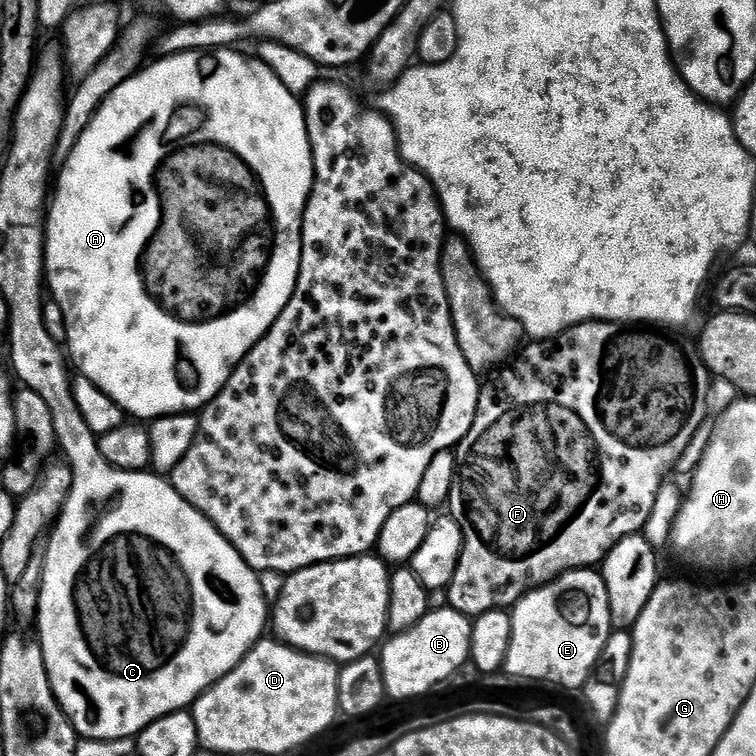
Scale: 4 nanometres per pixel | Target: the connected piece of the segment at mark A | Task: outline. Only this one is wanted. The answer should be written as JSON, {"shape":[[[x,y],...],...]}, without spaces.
{"shape":[[[218,48],[210,52],[179,52],[176,56],[165,56],[157,59],[157,64],[149,63],[140,69],[135,76],[130,77],[94,114],[90,126],[78,138],[74,150],[63,161],[60,172],[60,181],[55,181],[54,191],[50,196],[50,207],[46,212],[46,239],[44,241],[44,267],[46,269],[46,288],[50,293],[51,299],[62,306],[62,314],[66,318],[66,352],[70,357],[71,363],[77,364],[79,375],[84,376],[94,386],[98,386],[118,406],[124,409],[129,417],[135,418],[140,422],[151,422],[161,416],[174,415],[176,413],[195,413],[203,409],[204,405],[210,403],[213,398],[226,386],[226,382],[232,376],[232,372],[248,357],[248,351],[261,340],[262,337],[274,326],[274,322],[282,314],[282,310],[290,302],[290,298],[296,289],[296,279],[300,273],[300,263],[302,262],[302,230],[304,229],[304,211],[308,205],[308,199],[314,186],[314,158],[312,157],[312,143],[308,137],[308,127],[304,117],[303,103],[298,96],[291,93],[279,81],[274,71],[267,68],[262,61],[257,58],[247,60],[242,53],[229,48]]]}

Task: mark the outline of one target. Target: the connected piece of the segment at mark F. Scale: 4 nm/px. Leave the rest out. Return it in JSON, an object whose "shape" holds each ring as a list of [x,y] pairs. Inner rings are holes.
{"shape":[[[589,320],[586,324],[567,328],[562,335],[554,336],[551,340],[525,343],[515,357],[517,360],[513,359],[507,366],[501,367],[492,377],[497,376],[481,387],[474,422],[466,438],[462,438],[454,449],[456,481],[448,495],[446,508],[462,530],[464,545],[458,558],[458,570],[454,570],[454,578],[447,586],[448,607],[469,618],[499,608],[511,609],[533,588],[557,580],[575,568],[599,565],[619,540],[643,533],[651,510],[654,509],[655,496],[668,476],[667,472],[677,467],[696,432],[709,419],[708,393],[713,386],[708,367],[700,357],[699,347],[693,341],[691,344],[688,340],[675,340],[660,332],[663,331],[641,330],[620,322]]]}

